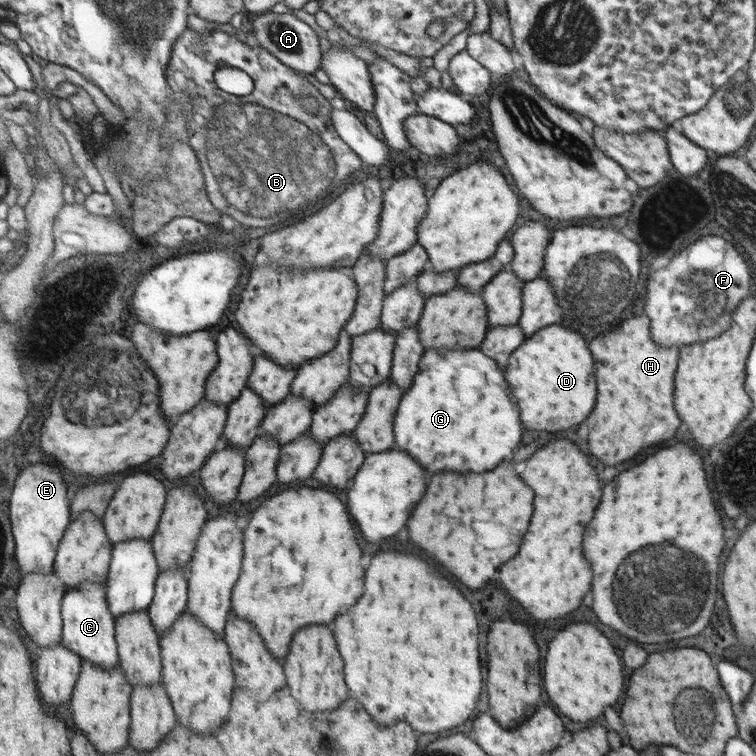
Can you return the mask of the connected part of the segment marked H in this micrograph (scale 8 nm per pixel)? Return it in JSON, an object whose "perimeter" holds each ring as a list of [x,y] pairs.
{"perimeter":[[[627,306],[622,324],[614,332],[590,342],[594,360],[598,360],[598,412],[588,420],[588,452],[606,466],[636,456],[642,446],[650,448],[670,440],[682,424],[674,410],[674,374],[680,348],[663,347],[653,339],[646,313],[633,317],[632,306]]]}

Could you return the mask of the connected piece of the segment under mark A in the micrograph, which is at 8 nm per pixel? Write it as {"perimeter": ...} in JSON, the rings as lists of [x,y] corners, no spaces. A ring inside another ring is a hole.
{"perimeter":[[[264,12],[260,15],[248,15],[247,27],[254,32],[260,47],[270,51],[282,64],[298,73],[314,75],[321,66],[318,36],[305,22],[292,14],[276,14]],[[253,23],[253,24],[248,24]]]}

